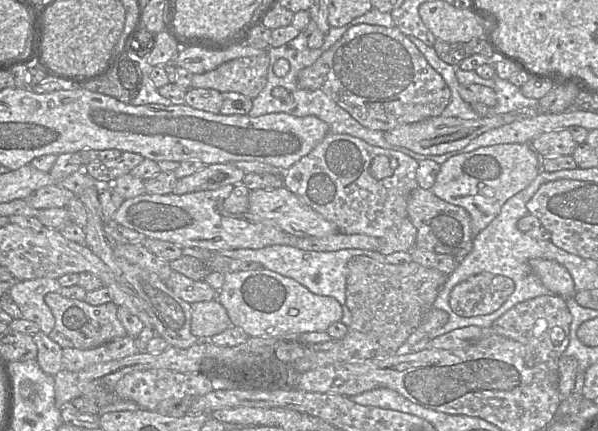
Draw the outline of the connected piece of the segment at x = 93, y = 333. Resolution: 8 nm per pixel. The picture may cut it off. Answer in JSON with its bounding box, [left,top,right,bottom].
[44,292,127,349]

